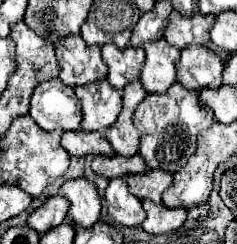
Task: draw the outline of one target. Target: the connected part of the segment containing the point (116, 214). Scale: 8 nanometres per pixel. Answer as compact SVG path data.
M112 179L110 185L106 187L104 197L108 203L108 215L116 225L136 227L144 221L142 201L128 191L124 179Z

